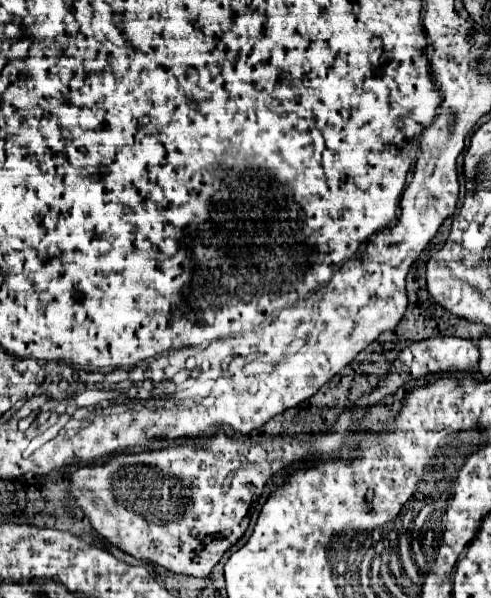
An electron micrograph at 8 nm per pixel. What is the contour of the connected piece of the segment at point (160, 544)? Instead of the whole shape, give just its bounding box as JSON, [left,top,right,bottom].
[69,433,297,577]

